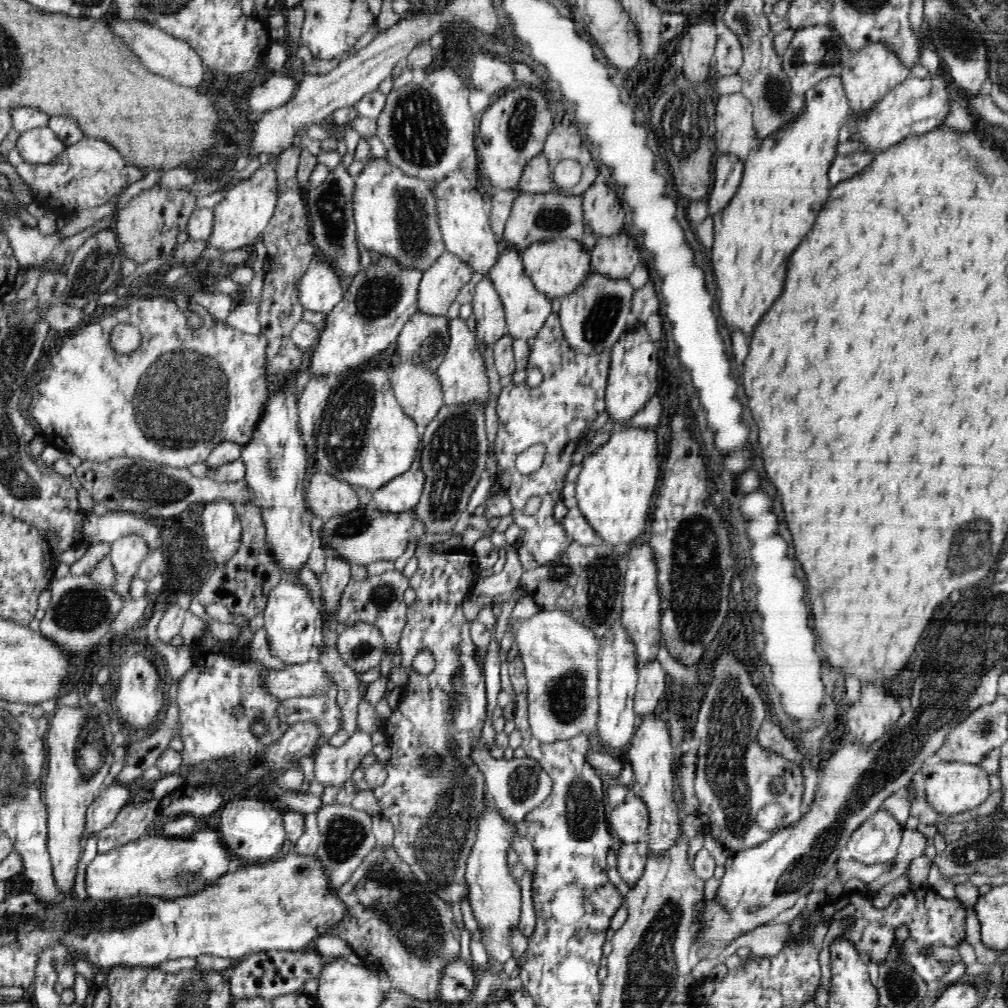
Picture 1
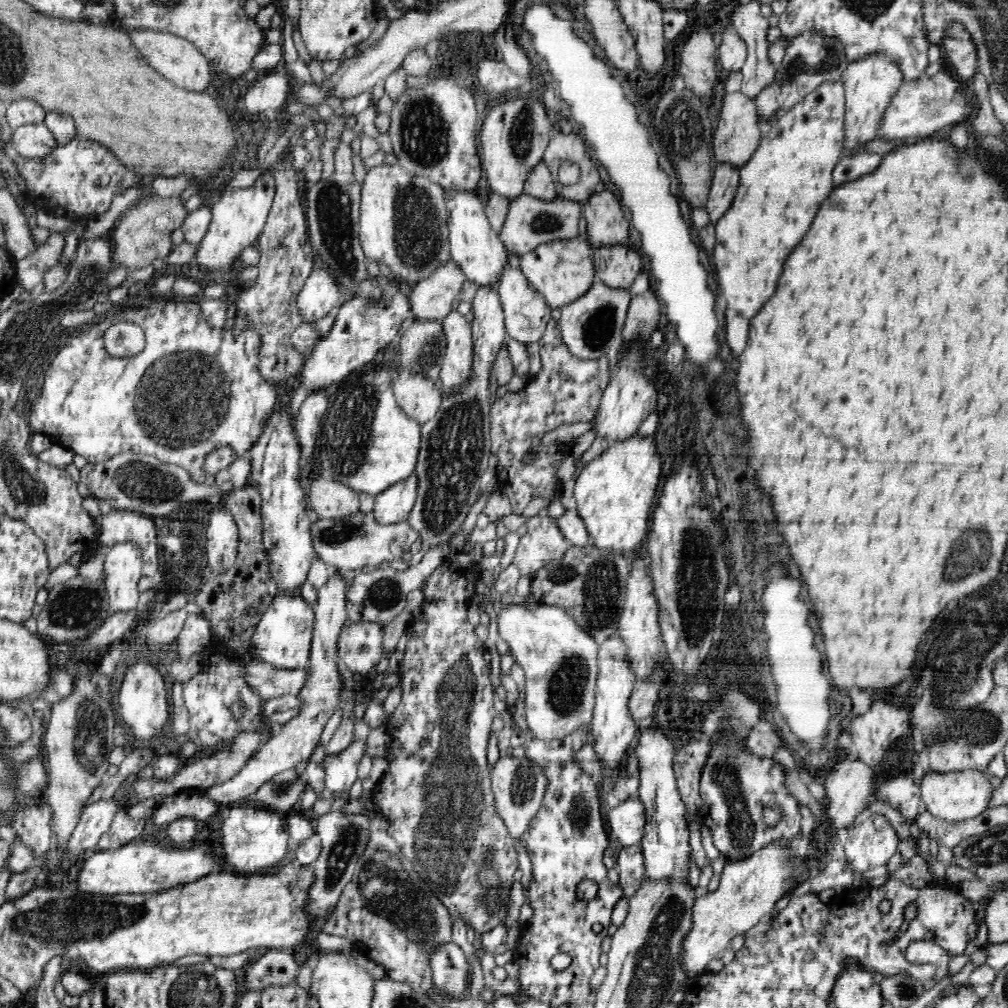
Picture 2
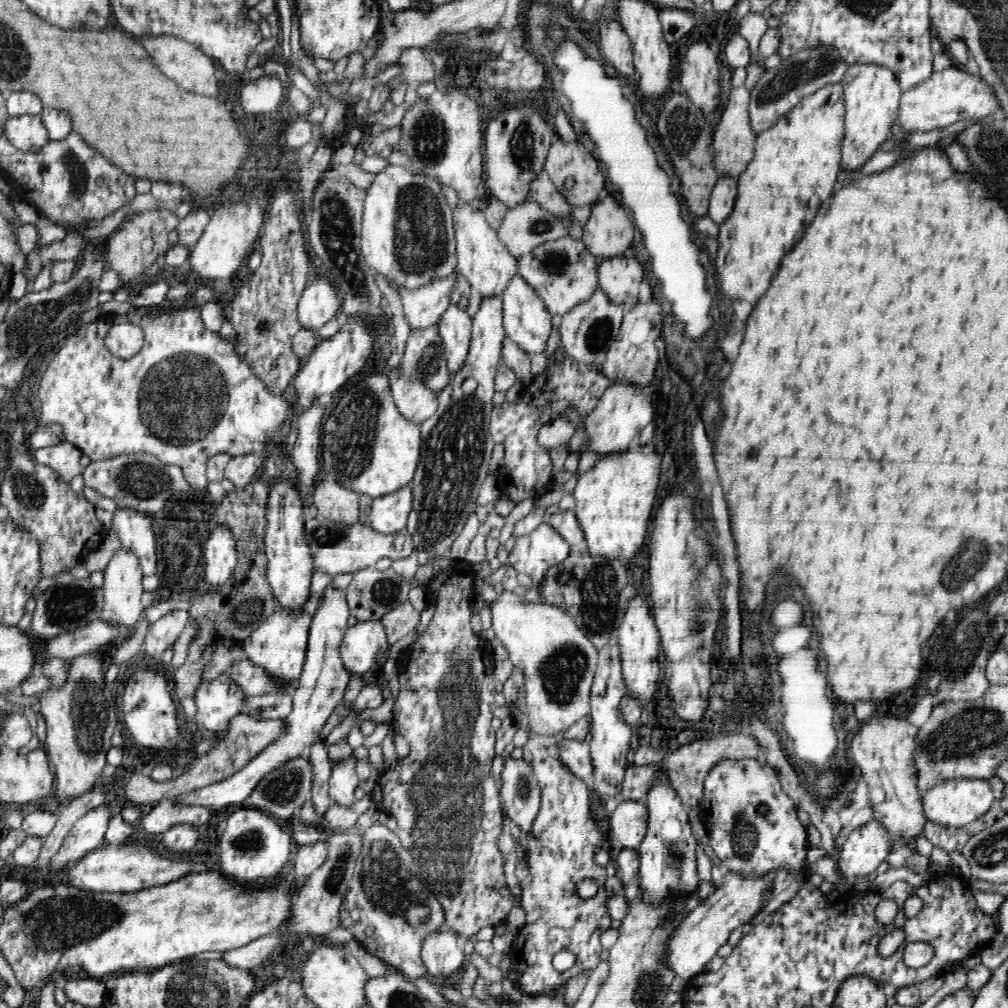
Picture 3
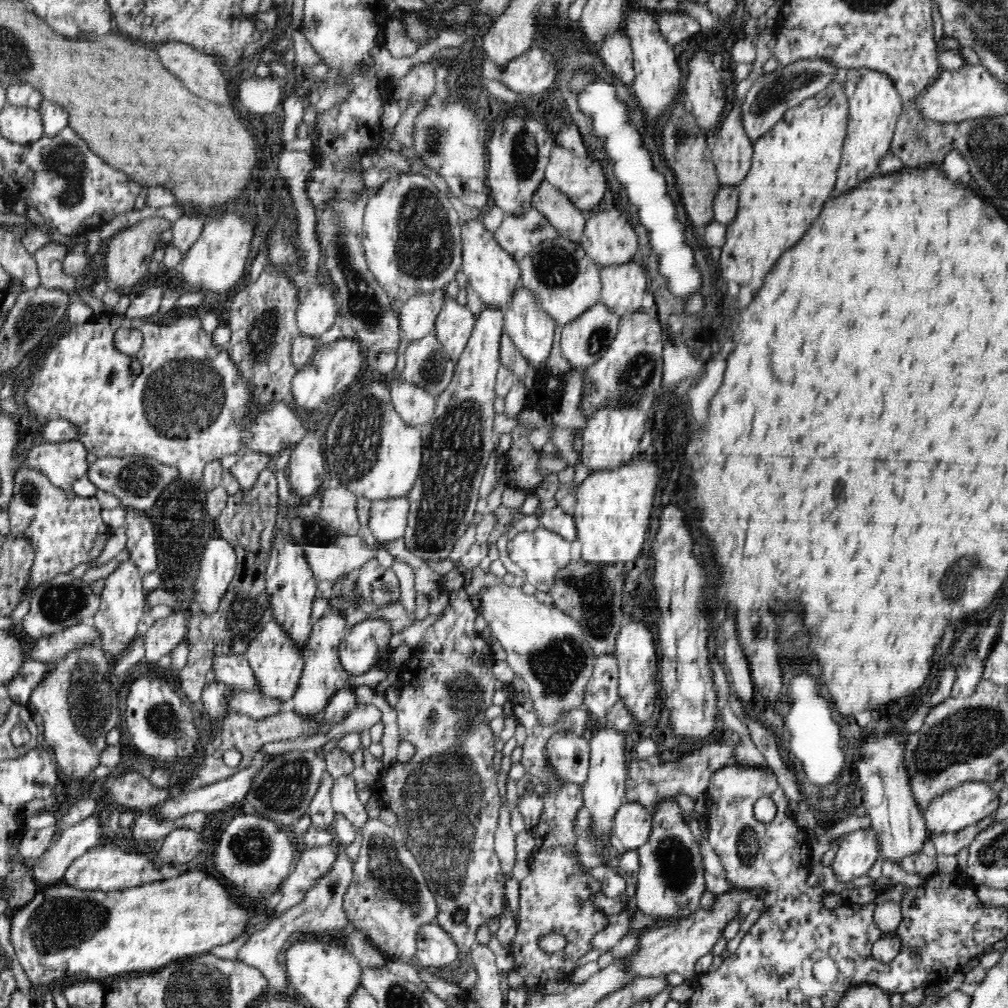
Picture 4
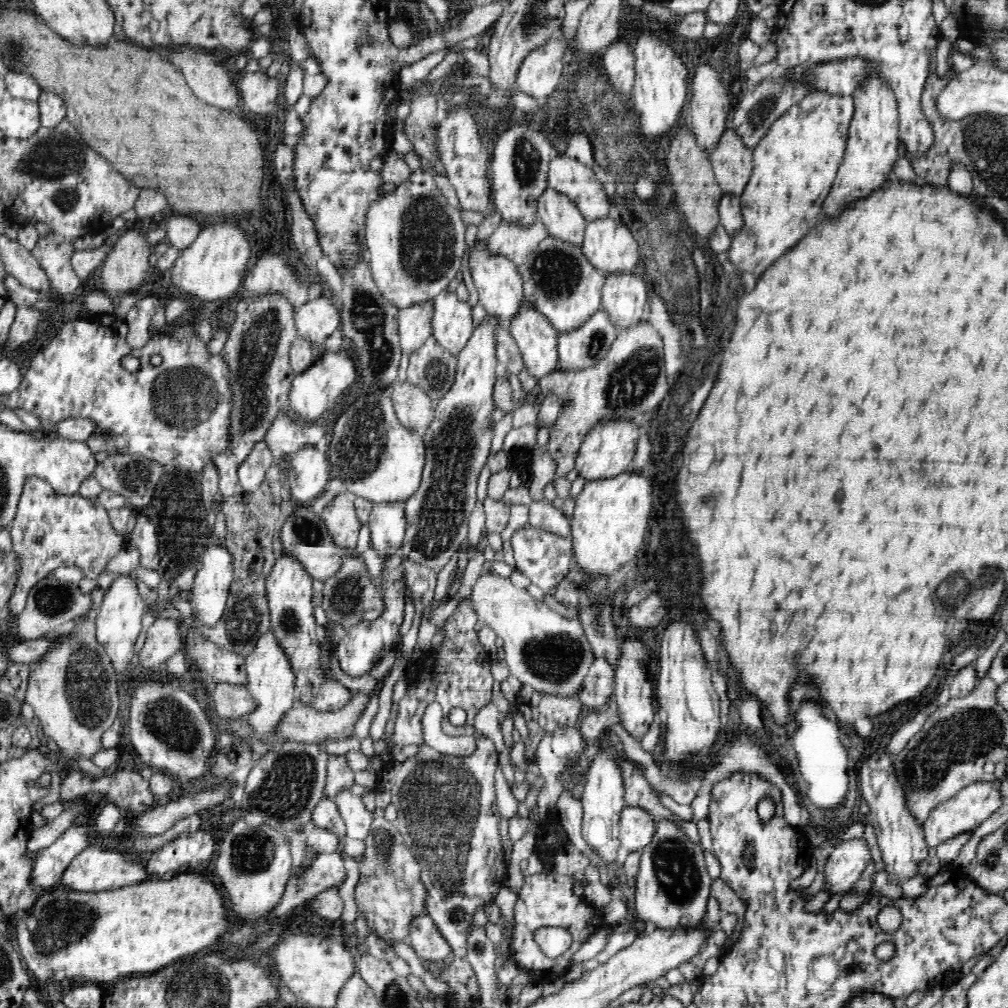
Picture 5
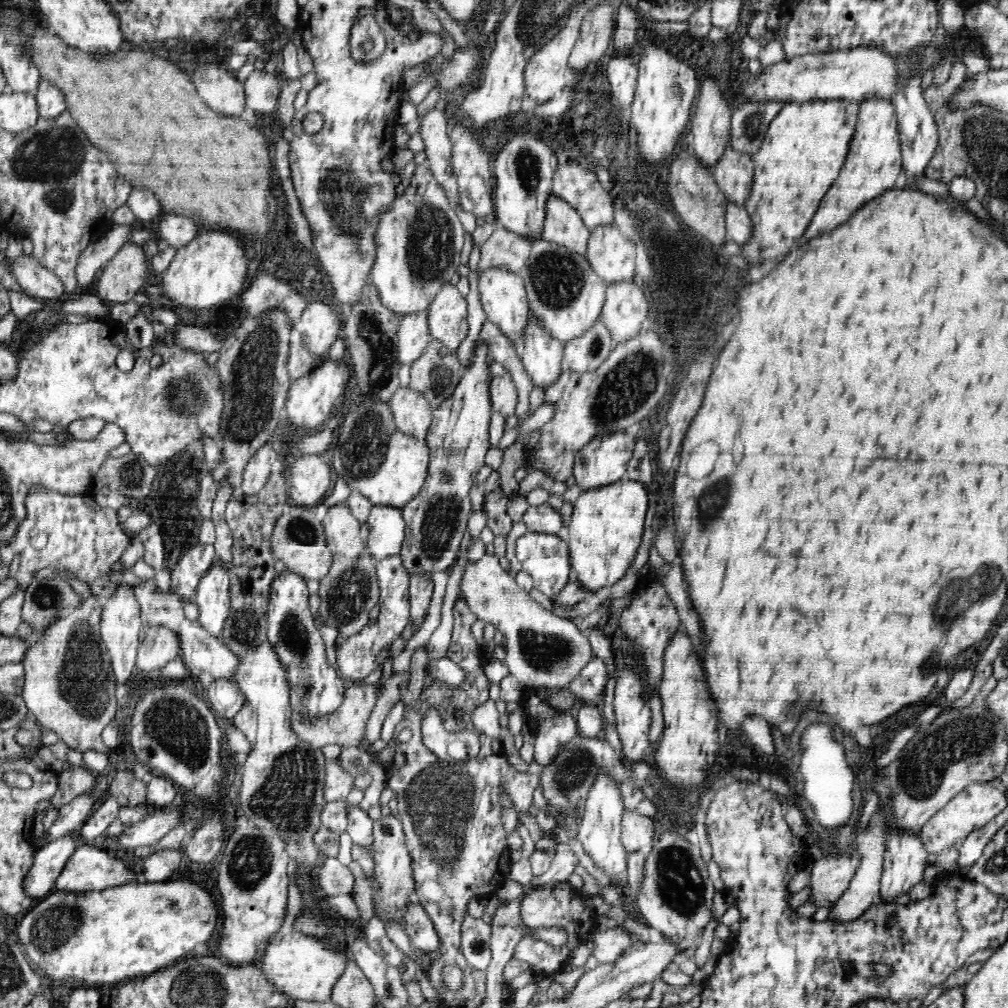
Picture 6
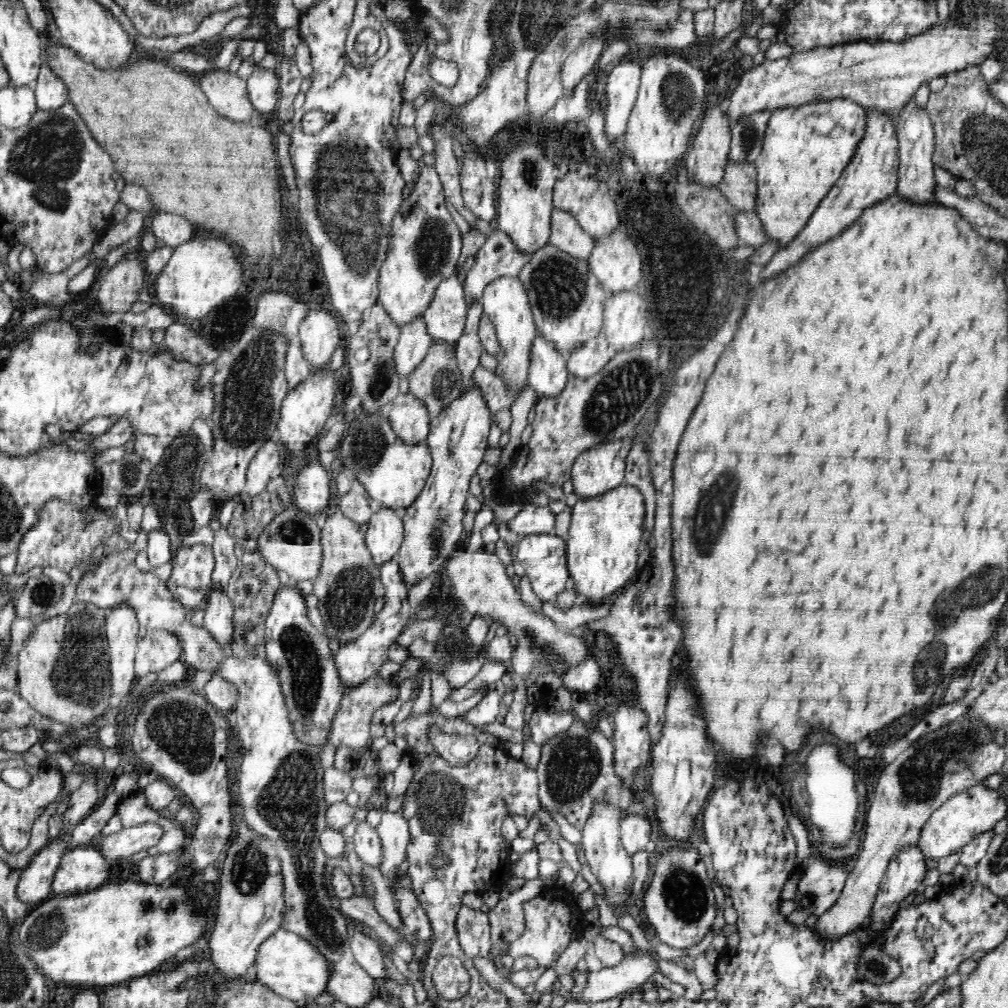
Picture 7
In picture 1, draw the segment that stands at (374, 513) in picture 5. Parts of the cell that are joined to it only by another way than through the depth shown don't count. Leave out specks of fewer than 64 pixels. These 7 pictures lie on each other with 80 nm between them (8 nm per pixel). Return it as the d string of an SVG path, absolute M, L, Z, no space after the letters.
M422 440L414 457L414 464L405 475L398 476L373 492L372 502L378 507L379 514L404 514L412 511L417 506L423 490L423 472L420 471L420 459L422 456Z

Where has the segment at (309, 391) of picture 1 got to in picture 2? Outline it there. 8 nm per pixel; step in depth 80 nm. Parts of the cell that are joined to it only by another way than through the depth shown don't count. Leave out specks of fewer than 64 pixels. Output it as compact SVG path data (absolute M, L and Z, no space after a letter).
M325 390L310 392L302 402L295 422L295 435L300 443L301 463L306 466L308 458L312 458L316 440L321 432L320 420L325 417L328 398Z

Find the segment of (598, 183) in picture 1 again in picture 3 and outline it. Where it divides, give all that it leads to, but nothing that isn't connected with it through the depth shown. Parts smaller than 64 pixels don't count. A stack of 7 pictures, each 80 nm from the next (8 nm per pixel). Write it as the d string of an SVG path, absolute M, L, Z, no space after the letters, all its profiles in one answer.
M607 195L604 200L598 199L592 204L581 239L597 260L617 258L630 252L634 227L629 211Z

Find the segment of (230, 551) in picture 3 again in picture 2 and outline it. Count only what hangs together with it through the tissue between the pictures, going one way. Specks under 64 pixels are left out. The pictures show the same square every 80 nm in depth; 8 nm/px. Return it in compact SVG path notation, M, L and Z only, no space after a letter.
M221 503L209 512L206 536L208 566L216 572L226 572L237 559L238 527L232 513Z

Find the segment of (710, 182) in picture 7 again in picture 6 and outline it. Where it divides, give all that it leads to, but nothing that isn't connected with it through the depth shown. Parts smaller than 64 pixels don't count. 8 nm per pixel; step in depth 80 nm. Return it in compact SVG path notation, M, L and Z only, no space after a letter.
M708 75L702 77L704 82L702 90L699 92L697 107L694 107L694 116L690 119L688 130L686 130L685 142L694 150L694 155L700 159L702 167L710 169L712 174L715 172L715 164L725 151L726 145L731 142L731 116L728 101L724 99L718 85Z

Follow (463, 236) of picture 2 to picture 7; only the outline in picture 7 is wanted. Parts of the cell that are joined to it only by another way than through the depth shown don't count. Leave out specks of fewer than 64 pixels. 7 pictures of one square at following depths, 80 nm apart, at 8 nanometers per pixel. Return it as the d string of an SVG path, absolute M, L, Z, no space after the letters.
M504 277L490 283L486 288L484 295L481 296L483 303L483 312L493 322L495 327L496 340L500 345L500 356L498 356L499 367L496 371L507 373L507 379L502 376L503 386L507 392L512 392L514 399L521 396L522 390L528 387L528 378L530 373L530 348L532 342L538 334L534 315L529 303L529 296L519 277Z

